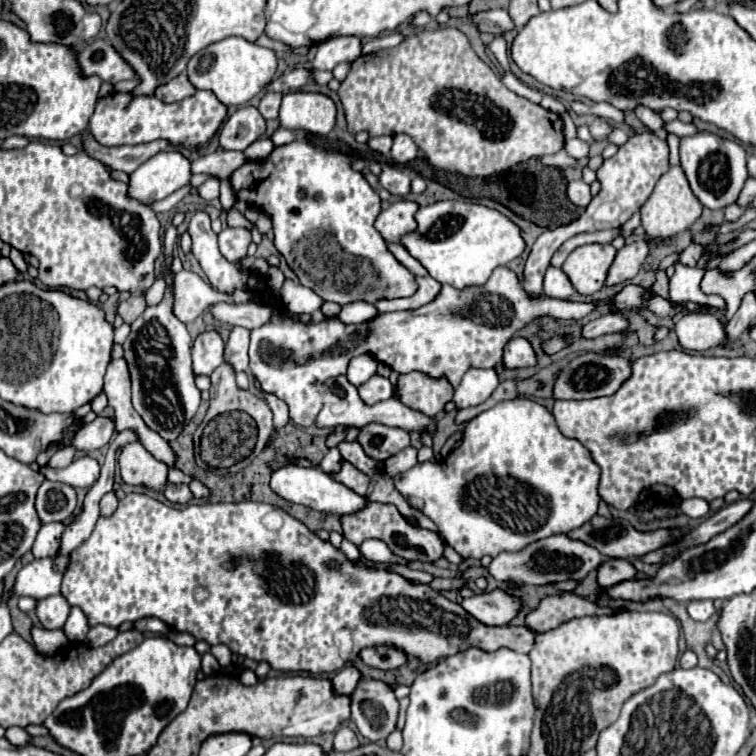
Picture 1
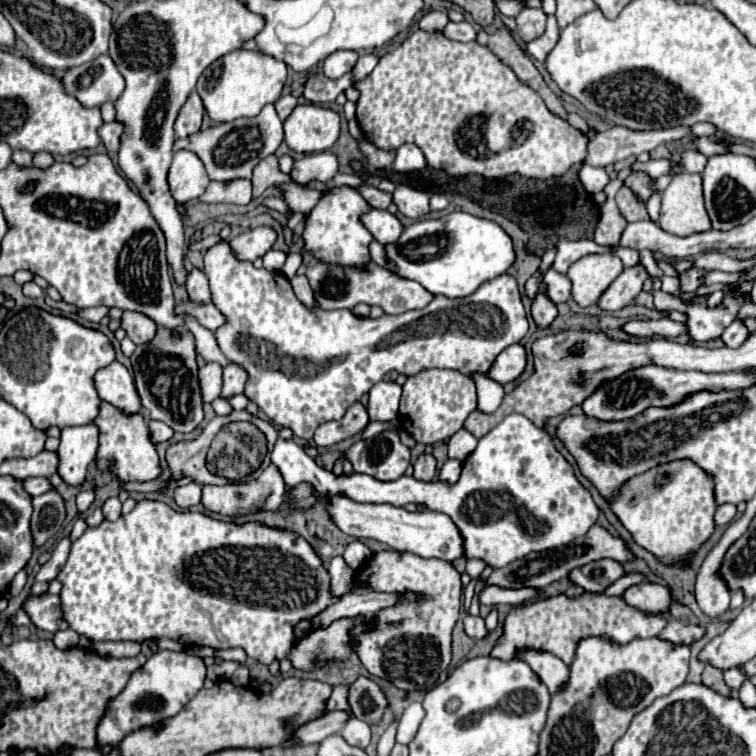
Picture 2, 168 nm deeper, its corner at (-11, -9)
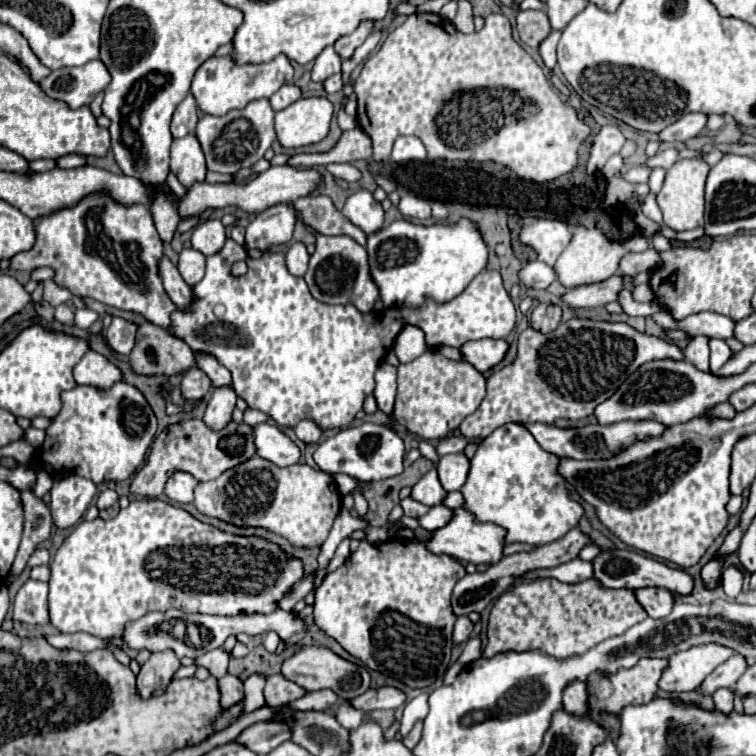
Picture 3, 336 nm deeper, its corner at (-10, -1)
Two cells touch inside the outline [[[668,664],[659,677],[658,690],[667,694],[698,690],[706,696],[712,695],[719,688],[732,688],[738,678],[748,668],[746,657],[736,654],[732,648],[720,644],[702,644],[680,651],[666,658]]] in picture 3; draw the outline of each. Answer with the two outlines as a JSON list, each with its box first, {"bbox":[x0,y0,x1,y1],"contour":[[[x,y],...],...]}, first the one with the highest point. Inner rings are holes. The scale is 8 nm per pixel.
[{"bbox":[658,644,736,694],"contour":[[[702,644],[668,656],[668,664],[659,677],[658,690],[675,694],[694,690],[723,662],[736,654],[720,644]]]},{"bbox":[696,654,748,696],"contour":[[[733,654],[729,660],[715,668],[714,672],[708,674],[699,684],[699,687],[696,687],[696,690],[710,696],[719,688],[732,688],[748,668],[747,661],[746,657]]]}]

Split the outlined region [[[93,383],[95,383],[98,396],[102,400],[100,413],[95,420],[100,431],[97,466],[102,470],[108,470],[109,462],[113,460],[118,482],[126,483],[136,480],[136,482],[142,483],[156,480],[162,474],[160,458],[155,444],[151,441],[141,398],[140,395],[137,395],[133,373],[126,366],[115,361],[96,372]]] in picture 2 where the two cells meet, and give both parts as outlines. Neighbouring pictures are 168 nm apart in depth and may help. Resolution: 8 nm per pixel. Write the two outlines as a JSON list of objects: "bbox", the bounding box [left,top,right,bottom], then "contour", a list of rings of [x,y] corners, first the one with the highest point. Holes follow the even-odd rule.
[{"bbox":[93,362,144,414],"contour":[[[112,362],[98,370],[93,377],[93,383],[100,399],[119,408],[123,414],[144,414],[133,373],[120,362]]]},{"bbox":[95,401,162,482],"contour":[[[102,401],[100,413],[95,424],[100,431],[99,448],[97,452],[97,466],[100,469],[108,470],[110,461],[115,462],[115,474],[118,482],[150,482],[156,480],[162,474],[160,458],[156,451],[155,444],[151,441],[146,416],[141,413],[126,415],[120,412],[119,408]]]}]

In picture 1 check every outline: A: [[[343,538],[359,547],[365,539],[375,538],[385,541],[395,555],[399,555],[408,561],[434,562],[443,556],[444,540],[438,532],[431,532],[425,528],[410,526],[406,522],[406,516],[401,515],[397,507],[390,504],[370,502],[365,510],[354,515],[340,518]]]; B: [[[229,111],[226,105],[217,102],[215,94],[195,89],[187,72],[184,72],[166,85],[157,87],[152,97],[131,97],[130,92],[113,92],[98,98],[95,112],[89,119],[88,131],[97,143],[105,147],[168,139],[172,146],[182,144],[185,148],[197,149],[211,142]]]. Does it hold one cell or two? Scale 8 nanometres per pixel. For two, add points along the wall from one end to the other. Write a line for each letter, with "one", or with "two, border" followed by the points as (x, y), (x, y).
A: one
B: two, border (198, 90), (190, 96), (172, 103), (162, 102), (156, 96), (153, 96)

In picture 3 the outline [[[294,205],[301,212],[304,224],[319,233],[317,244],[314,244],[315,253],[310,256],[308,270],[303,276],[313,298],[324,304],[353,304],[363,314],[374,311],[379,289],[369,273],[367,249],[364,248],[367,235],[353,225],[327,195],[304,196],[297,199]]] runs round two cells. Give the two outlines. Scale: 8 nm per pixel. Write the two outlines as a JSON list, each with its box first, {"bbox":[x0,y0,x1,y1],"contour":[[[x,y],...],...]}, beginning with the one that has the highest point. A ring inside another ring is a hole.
[{"bbox":[294,196,367,246],"contour":[[[304,196],[294,205],[301,212],[304,224],[322,236],[349,236],[360,246],[366,245],[367,235],[335,207],[329,196]]]},{"bbox":[303,234,379,312],"contour":[[[317,234],[315,253],[310,256],[308,270],[303,279],[315,300],[331,305],[353,304],[359,312],[374,311],[379,289],[371,280],[367,249],[349,236],[322,236]]]}]

